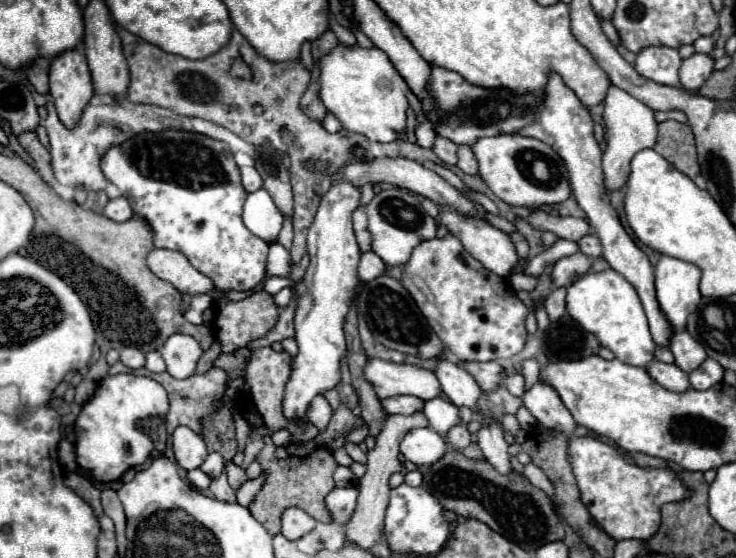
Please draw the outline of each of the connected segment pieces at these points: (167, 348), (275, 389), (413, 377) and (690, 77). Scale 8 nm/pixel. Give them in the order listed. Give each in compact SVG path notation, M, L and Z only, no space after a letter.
M174 333L164 343L160 353L162 353L162 359L166 361L170 375L176 379L186 379L186 377L194 375L194 369L202 355L202 349L194 337Z
M272 347L256 349L252 353L252 357L250 357L250 361L248 361L248 367L244 371L244 377L246 377L246 383L250 385L250 393L252 393L254 403L256 403L262 419L264 419L264 425L262 427L254 427L252 433L248 435L248 443L246 443L246 449L244 449L244 465L242 465L244 469L256 459L258 451L264 447L264 441L262 439L266 435L272 435L272 433L284 429L286 423L288 423L288 419L282 413L282 399L284 399L284 387L286 387L286 383L290 379L290 371L292 371L290 369L290 361L292 359L290 359L290 355L286 351L276 353Z
M368 357L364 365L364 379L374 387L380 399L392 395L414 395L422 401L428 401L440 395L440 383L436 375L428 369L408 363L398 365L384 359Z
M694 53L680 65L680 83L688 91L698 91L712 71L714 71L714 59L710 55Z

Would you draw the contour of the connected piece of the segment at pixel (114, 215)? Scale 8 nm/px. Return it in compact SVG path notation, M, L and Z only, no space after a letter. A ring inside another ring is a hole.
M116 197L116 199L110 199L106 205L104 205L104 211L102 211L108 219L112 221L128 221L134 213L132 213L132 207L130 203L124 199L124 197Z

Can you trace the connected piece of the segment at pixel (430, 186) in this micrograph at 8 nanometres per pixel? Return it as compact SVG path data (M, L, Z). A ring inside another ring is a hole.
M376 157L376 159L366 159L366 161L358 159L358 161L350 161L344 167L336 169L334 177L346 179L354 187L362 187L366 183L390 183L394 187L402 187L402 189L408 189L422 197L428 197L436 205L452 205L464 215L478 215L472 201L468 201L460 191L456 191L452 185L448 185L440 175L436 175L434 171L426 169L424 165L420 165L418 161L412 161L412 159L404 159L404 157Z

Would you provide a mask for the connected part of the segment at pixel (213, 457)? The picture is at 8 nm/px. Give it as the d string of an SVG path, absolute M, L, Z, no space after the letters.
M210 453L210 455L206 457L206 461L200 465L200 469L202 469L208 477L212 477L212 479L220 477L220 475L224 473L224 459L222 459L222 455L220 455L220 453Z

